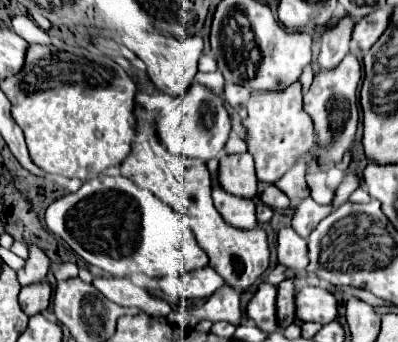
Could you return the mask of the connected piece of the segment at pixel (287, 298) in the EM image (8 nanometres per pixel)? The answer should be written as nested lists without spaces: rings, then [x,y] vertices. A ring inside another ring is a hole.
[[[283,280],[277,286],[277,318],[281,326],[289,326],[295,320],[295,282]]]

